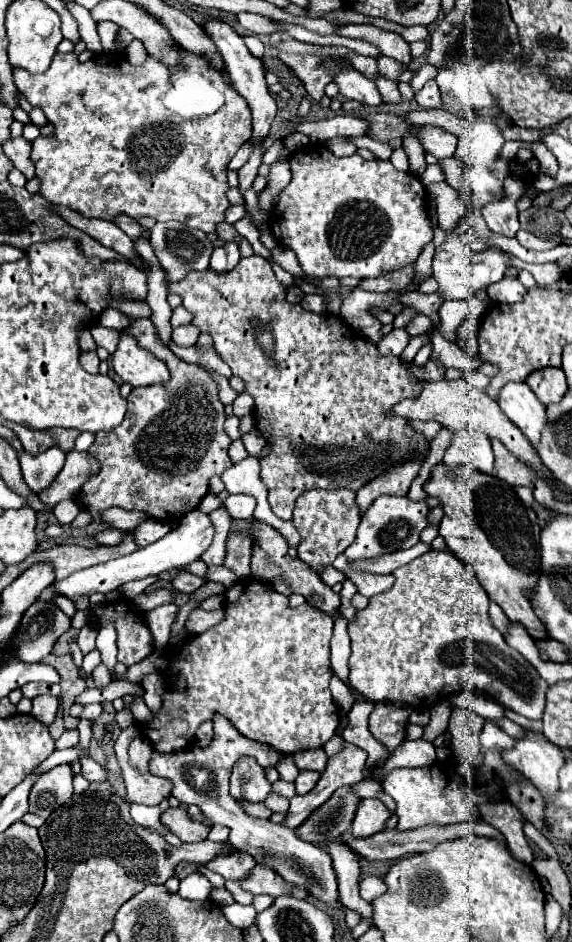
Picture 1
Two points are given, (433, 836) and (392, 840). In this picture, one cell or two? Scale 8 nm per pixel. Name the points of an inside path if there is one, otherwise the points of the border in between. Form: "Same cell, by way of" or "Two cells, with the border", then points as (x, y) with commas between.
Same cell, by way of (412, 837)

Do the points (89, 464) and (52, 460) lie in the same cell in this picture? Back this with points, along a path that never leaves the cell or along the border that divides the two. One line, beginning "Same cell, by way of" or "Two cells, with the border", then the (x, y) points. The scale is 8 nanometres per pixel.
Two cells, with the border (38, 494), (48, 489), (57, 478), (57, 475), (64, 467), (66, 452)

